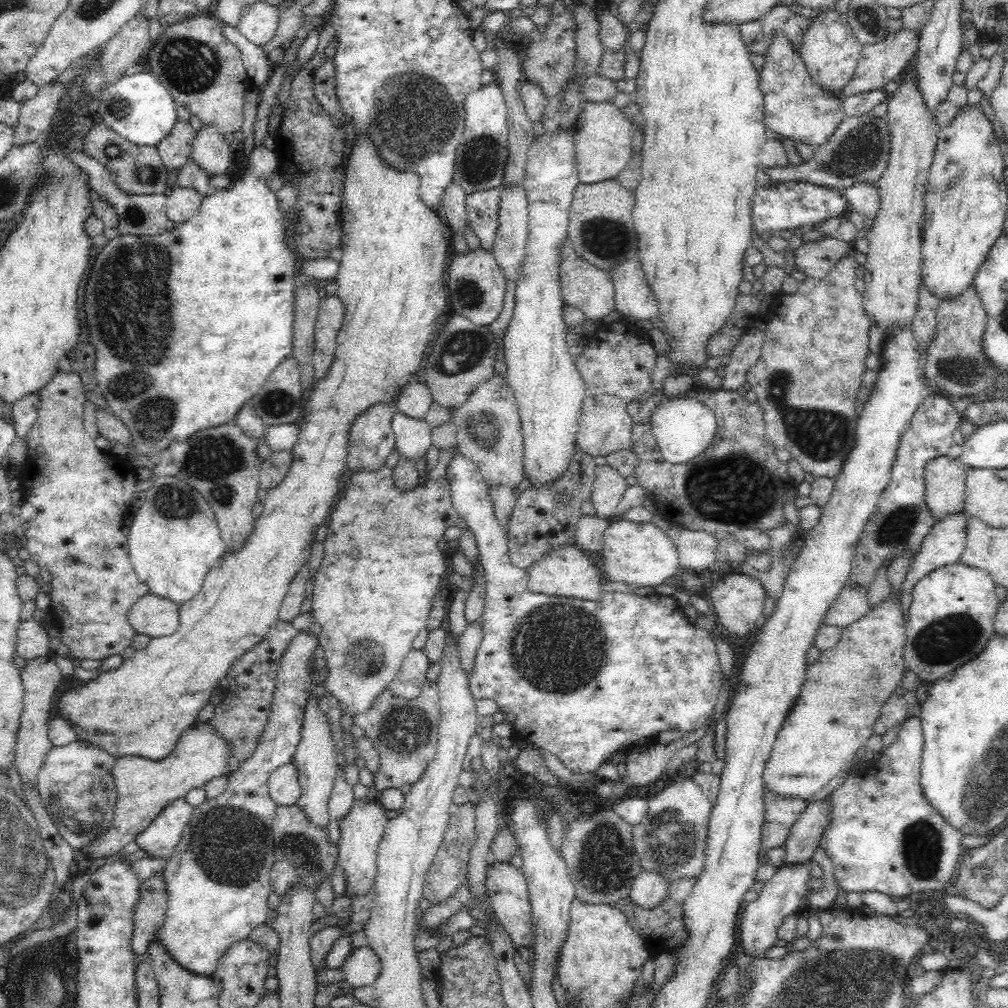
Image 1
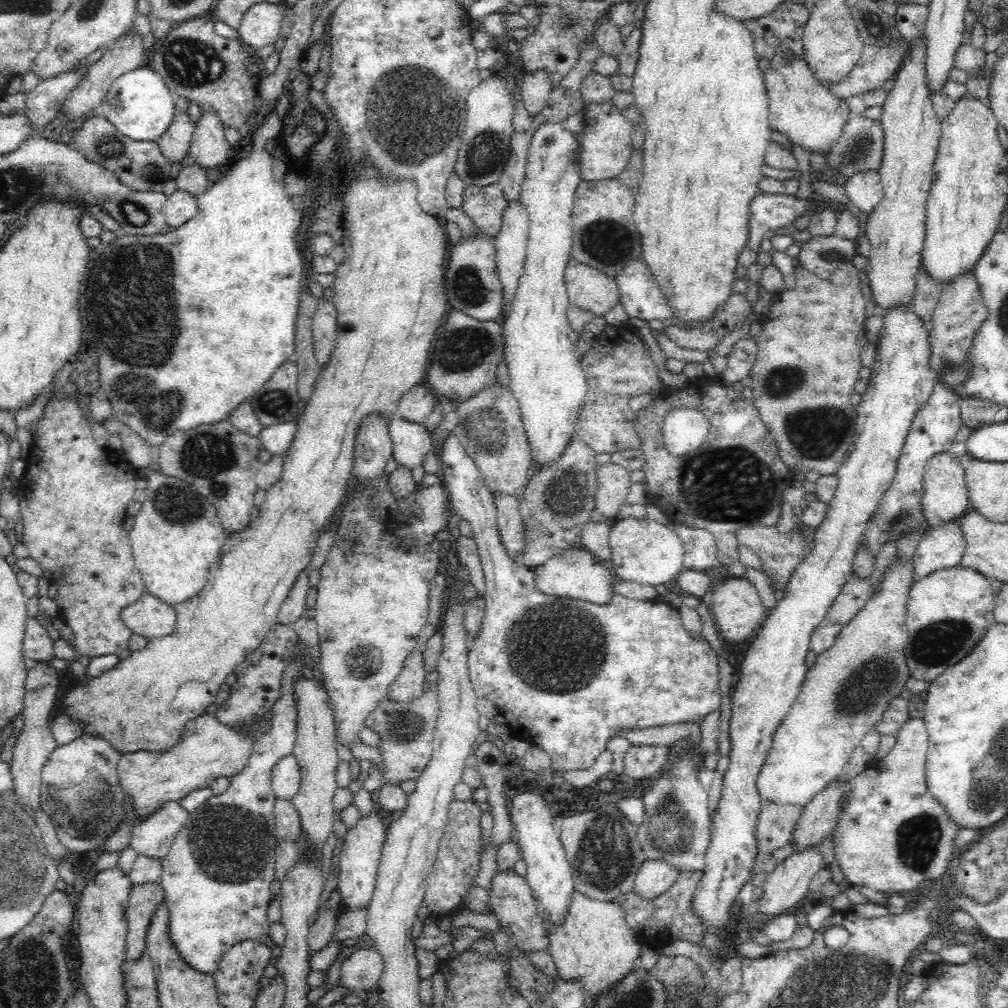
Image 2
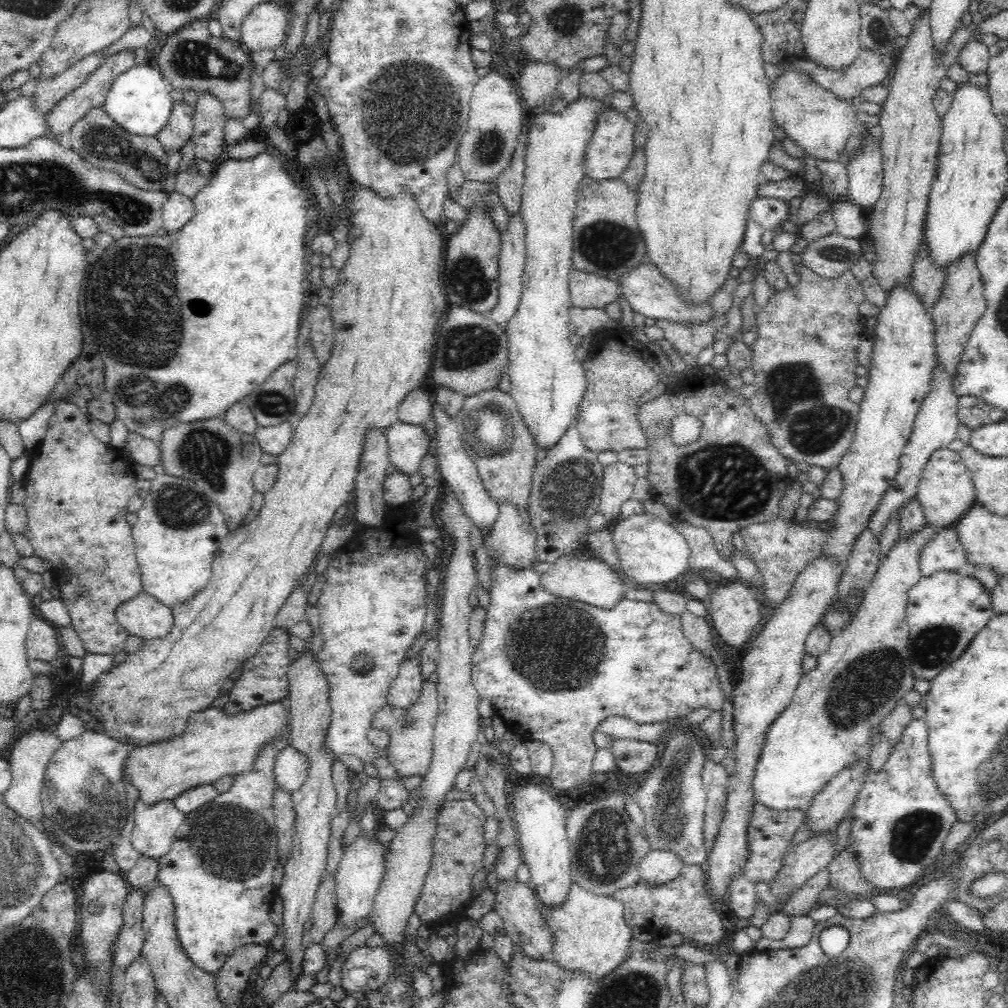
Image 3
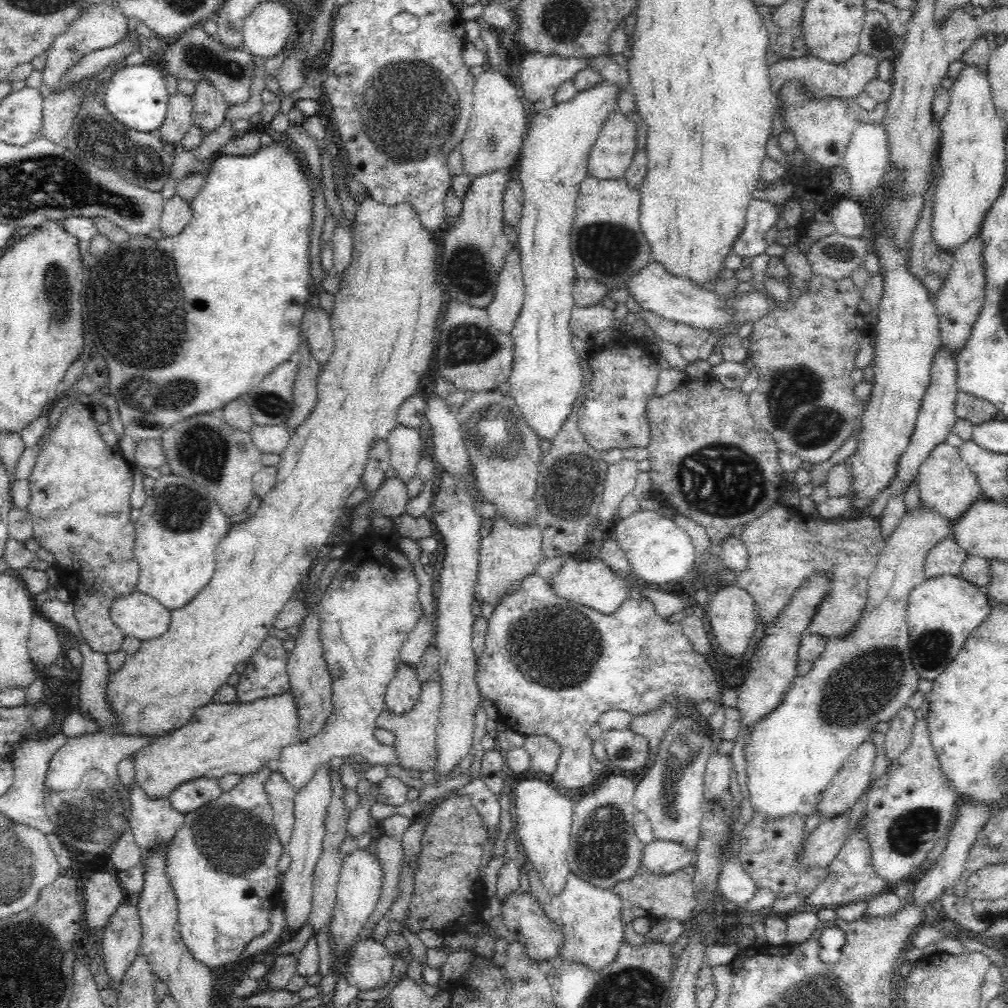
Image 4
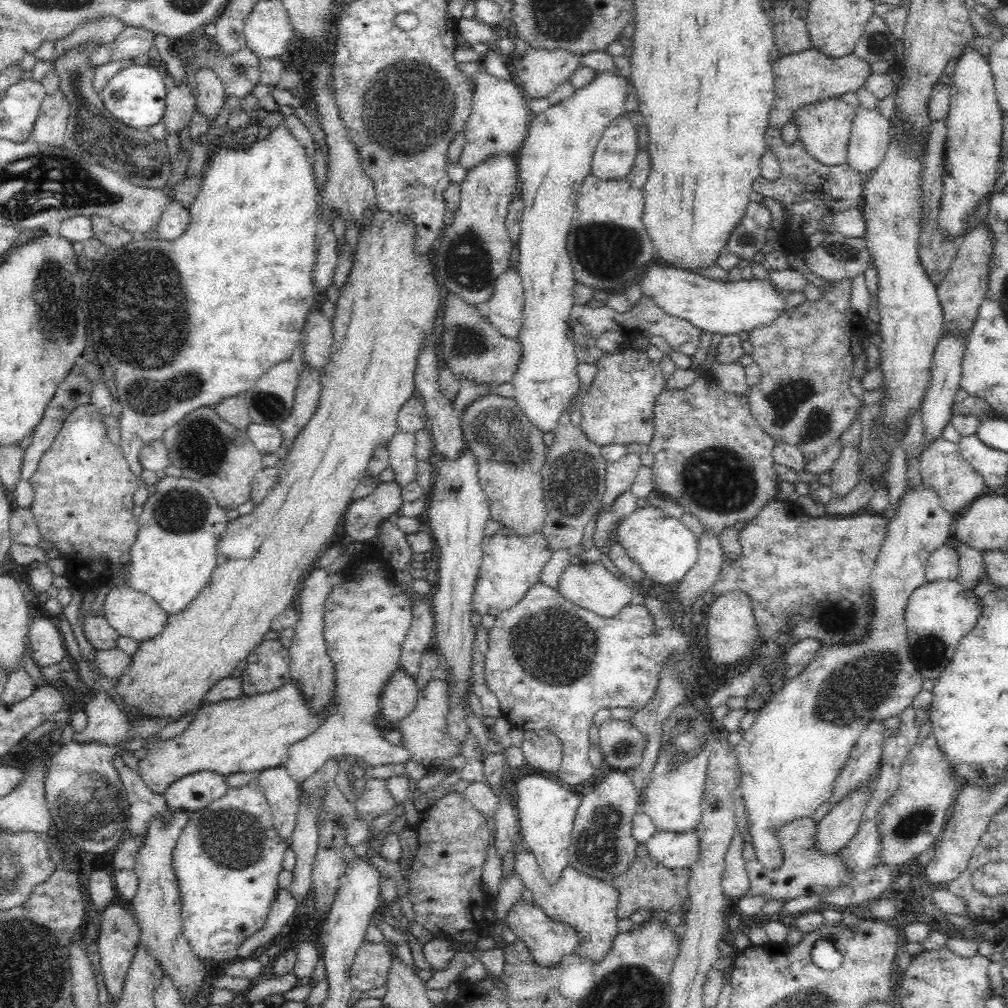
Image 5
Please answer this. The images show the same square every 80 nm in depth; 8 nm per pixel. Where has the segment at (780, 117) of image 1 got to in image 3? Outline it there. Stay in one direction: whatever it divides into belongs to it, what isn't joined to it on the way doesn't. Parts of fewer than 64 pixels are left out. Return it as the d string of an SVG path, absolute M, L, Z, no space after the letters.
M786 69L769 87L775 124L785 130L808 156L827 162L838 161L846 152L848 137L859 126L855 104L819 87L800 69Z

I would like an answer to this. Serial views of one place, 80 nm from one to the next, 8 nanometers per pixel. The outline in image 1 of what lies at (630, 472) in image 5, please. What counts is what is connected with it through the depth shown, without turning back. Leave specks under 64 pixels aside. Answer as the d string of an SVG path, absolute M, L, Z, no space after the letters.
M609 464L595 466L594 490L592 490L592 504L598 518L615 519L615 510L619 506L628 485L626 479L620 475L618 469Z

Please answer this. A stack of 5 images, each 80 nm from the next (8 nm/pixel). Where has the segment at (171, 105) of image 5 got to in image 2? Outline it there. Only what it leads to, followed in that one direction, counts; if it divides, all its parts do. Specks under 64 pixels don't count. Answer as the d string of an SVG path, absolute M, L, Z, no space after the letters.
M176 110L170 126L164 130L164 134L157 140L162 155L171 163L180 162L185 158L189 154L195 128L196 122L192 120L187 110Z

